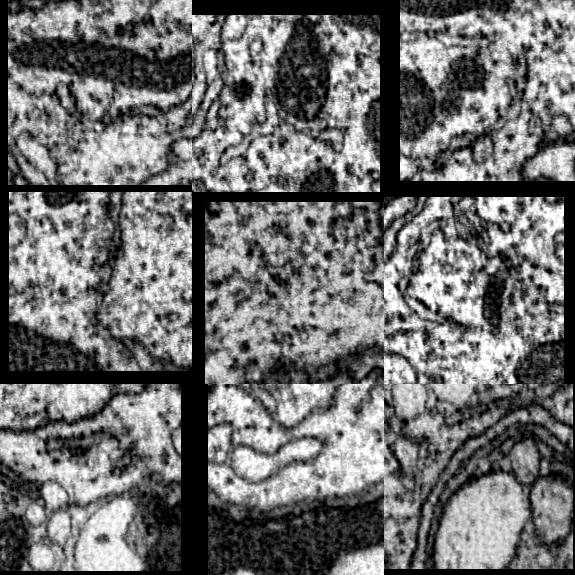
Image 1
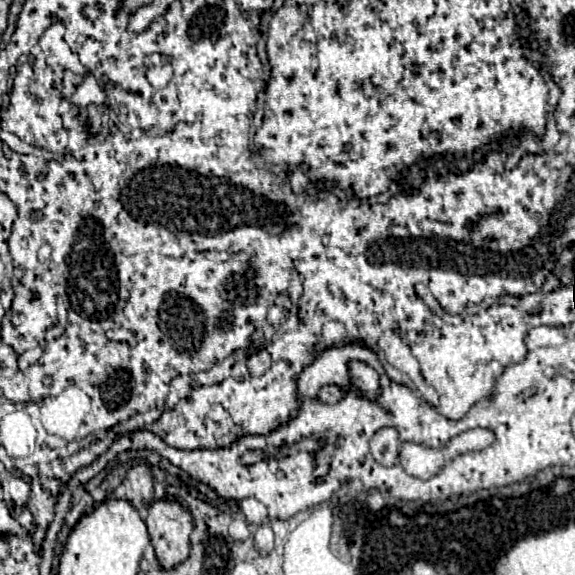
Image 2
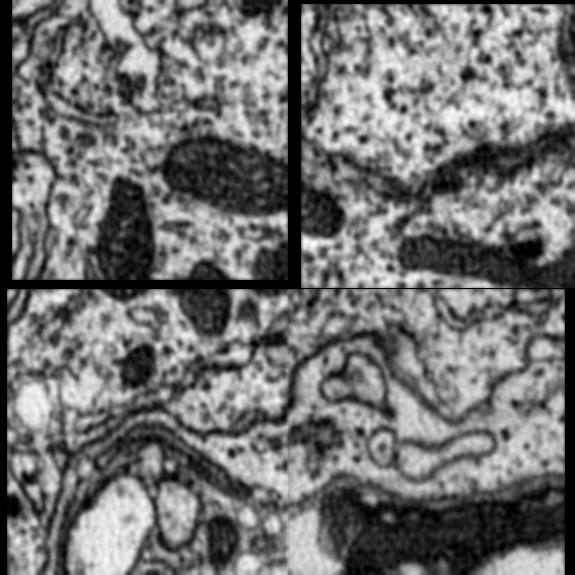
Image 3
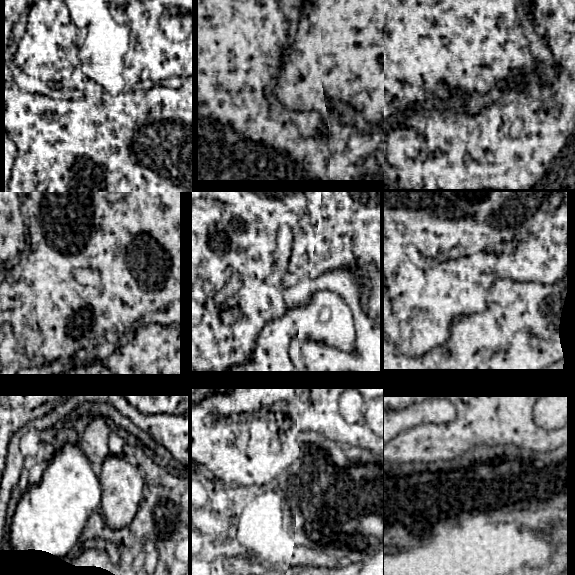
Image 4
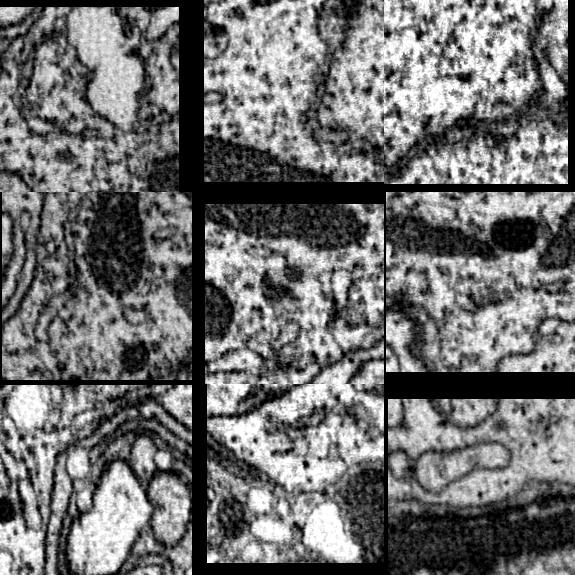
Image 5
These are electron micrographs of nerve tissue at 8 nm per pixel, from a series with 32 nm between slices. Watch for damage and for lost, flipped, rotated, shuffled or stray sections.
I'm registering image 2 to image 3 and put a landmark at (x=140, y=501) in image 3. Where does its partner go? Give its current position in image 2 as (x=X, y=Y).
(x=132, y=522)

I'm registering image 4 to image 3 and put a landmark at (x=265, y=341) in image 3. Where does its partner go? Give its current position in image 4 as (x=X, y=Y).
(x=216, y=303)

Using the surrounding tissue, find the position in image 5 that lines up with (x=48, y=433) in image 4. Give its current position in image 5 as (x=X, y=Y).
(x=95, y=455)

